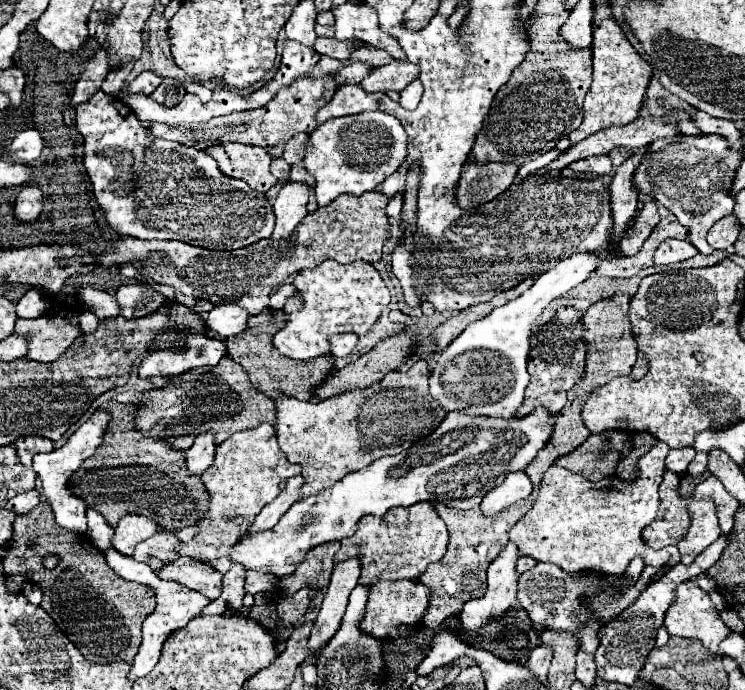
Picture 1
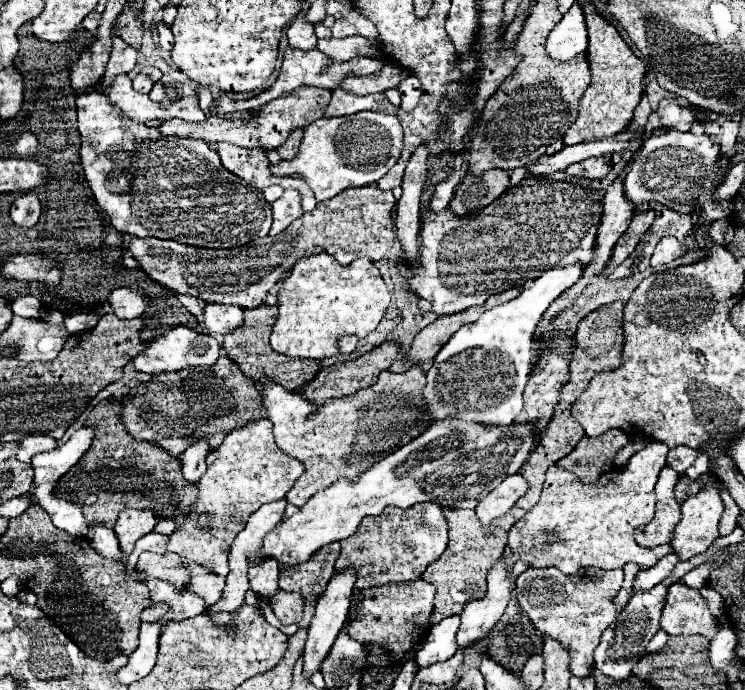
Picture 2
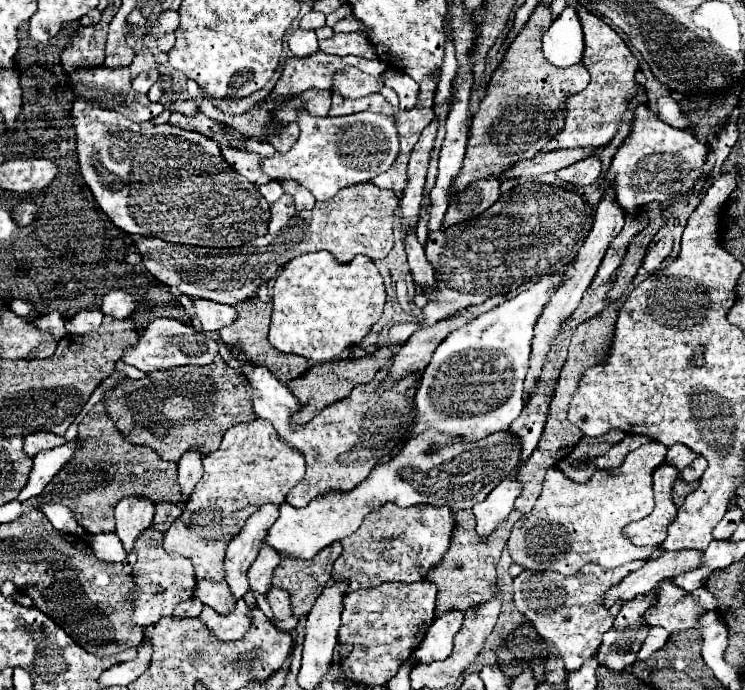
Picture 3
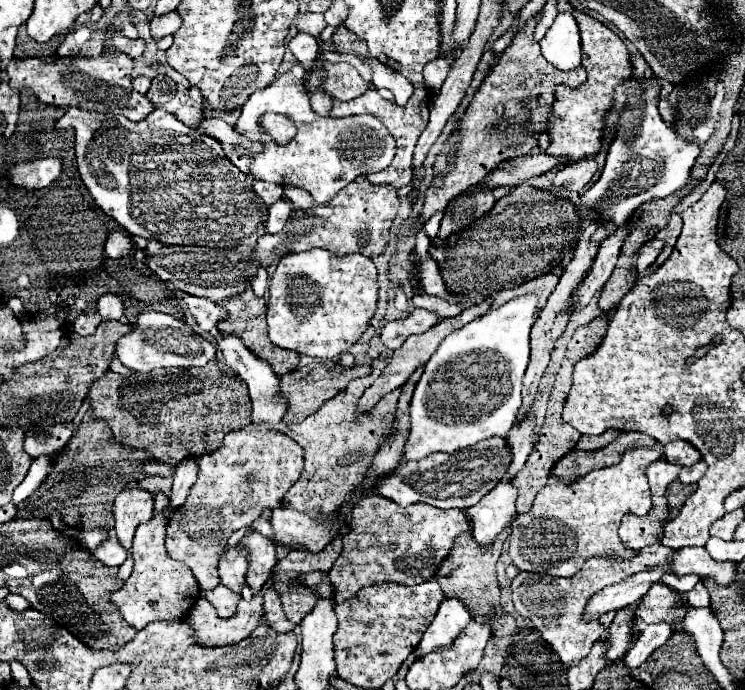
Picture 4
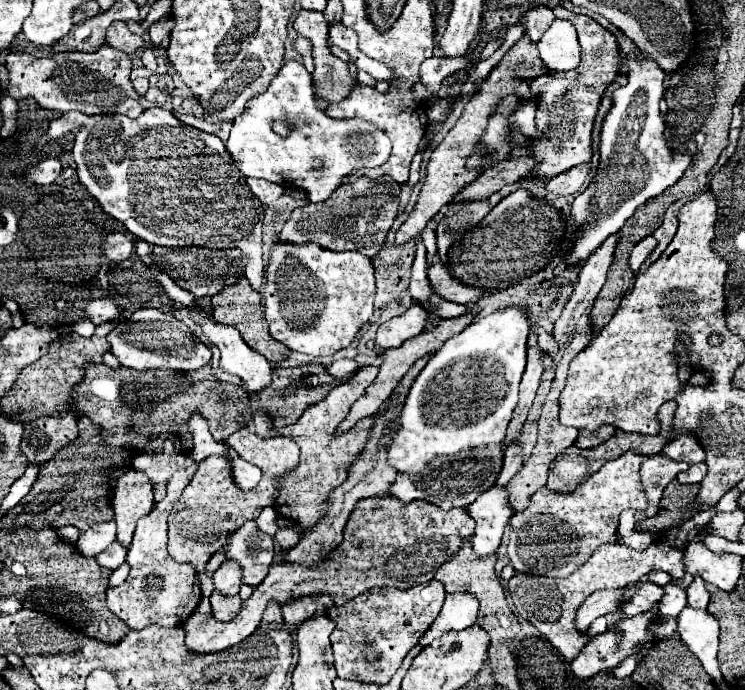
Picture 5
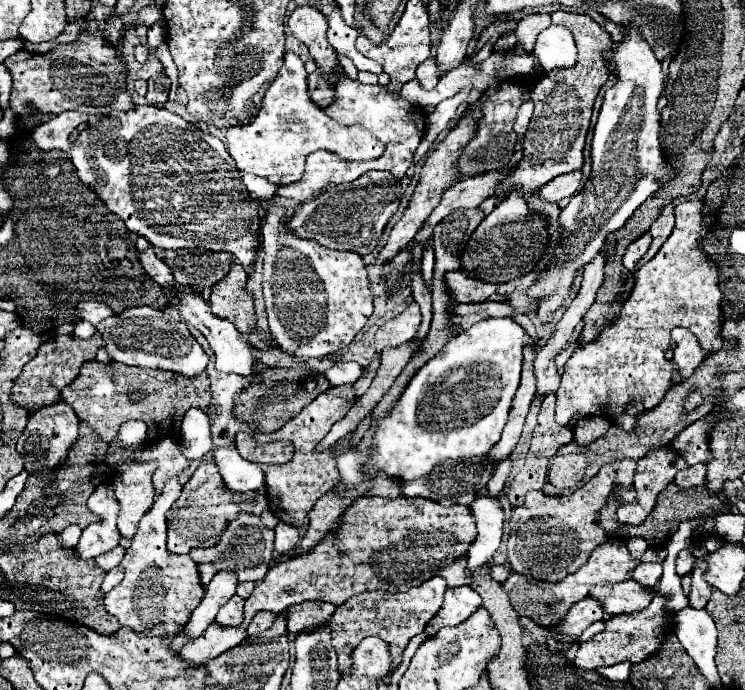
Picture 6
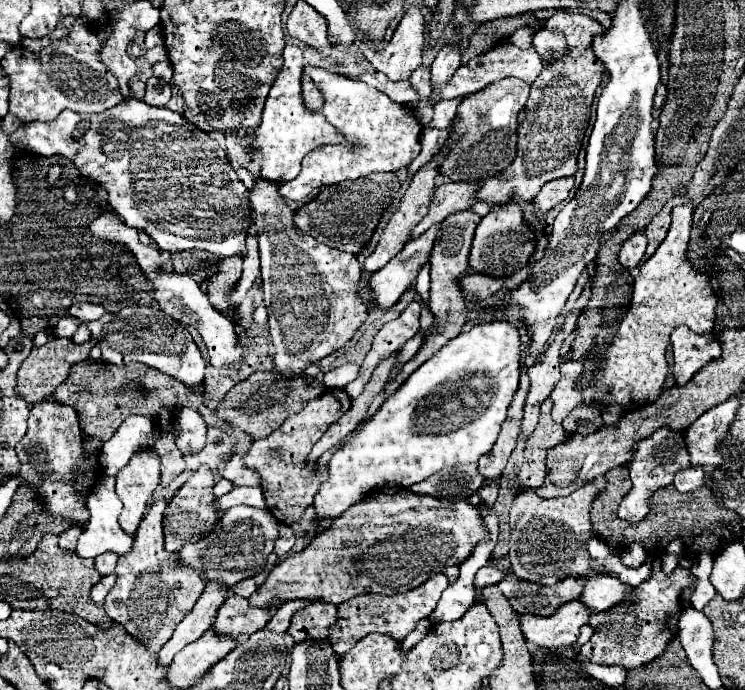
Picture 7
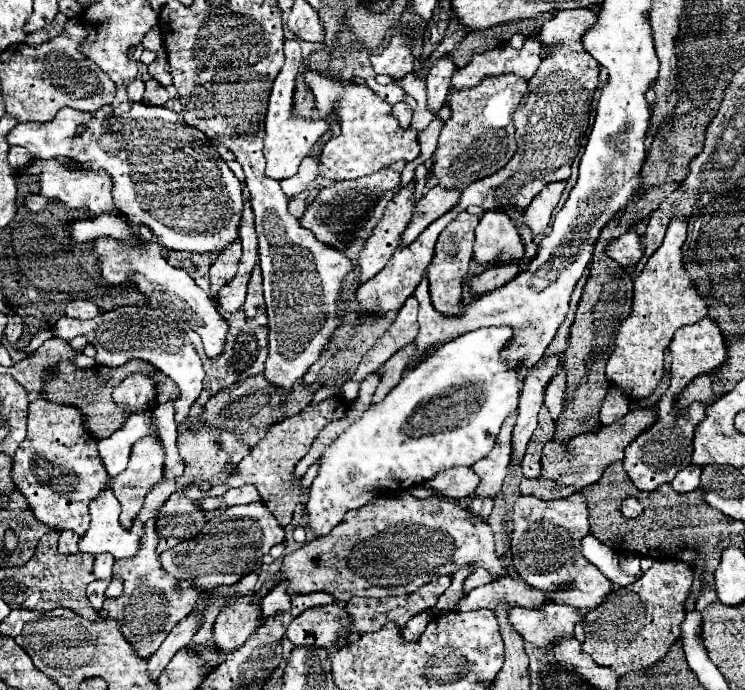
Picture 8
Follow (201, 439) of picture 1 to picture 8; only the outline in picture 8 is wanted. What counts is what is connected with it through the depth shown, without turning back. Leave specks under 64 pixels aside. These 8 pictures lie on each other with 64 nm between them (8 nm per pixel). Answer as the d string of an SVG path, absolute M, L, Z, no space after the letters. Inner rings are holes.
M150 518L144 524L144 530L146 534L142 536L140 552L132 560L116 560L114 564L114 574L120 580L124 580L124 594L114 600L104 600L104 606L100 610L100 616L110 616L120 624L120 632L134 646L140 658L148 658L160 648L168 632L184 616L192 612L194 602L198 598L198 590L192 590L190 582L176 580L162 572L158 552L156 552L158 536L156 536L154 518Z

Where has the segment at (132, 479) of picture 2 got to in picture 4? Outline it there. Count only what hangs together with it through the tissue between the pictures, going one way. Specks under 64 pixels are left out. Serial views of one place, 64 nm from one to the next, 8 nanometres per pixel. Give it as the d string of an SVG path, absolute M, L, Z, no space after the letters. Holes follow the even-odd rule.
M86 412L76 428L76 436L66 444L64 452L54 460L52 472L46 476L44 484L40 484L40 488L28 500L22 502L22 508L18 508L14 520L22 518L50 520L52 512L60 512L60 516L70 528L78 530L112 528L114 526L112 504L118 492L124 488L124 482L136 478L142 482L142 488L152 494L156 492L170 494L172 486L170 478L144 476L140 472L140 462L144 460L152 460L152 456L142 450L118 444L106 422L96 418L92 412Z

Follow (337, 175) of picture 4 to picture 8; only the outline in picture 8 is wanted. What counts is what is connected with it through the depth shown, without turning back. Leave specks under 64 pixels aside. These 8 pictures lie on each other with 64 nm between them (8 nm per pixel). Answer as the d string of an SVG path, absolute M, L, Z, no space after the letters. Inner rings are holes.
M298 40L284 42L284 56L286 56L286 62L284 62L282 70L278 72L274 86L272 86L272 92L270 92L270 102L268 102L268 112L266 112L266 136L264 136L266 176L270 176L274 180L294 176L298 172L302 158L310 152L310 148L328 130L328 122L324 122L324 120L292 120L290 110L292 110L294 80L296 80L296 74L300 72L300 64L302 64Z

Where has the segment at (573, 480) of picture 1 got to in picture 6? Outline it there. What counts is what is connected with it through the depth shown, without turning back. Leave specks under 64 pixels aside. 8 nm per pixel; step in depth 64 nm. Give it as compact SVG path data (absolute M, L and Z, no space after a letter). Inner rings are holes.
M616 460L604 466L594 478L590 478L582 488L570 496L546 496L542 492L528 492L524 504L512 510L510 518L510 538L508 538L508 562L514 572L532 576L544 582L556 582L580 570L592 550L606 542L604 530L598 526L598 512L606 504L606 498L616 490L622 504L634 500L632 476L636 470L636 460Z

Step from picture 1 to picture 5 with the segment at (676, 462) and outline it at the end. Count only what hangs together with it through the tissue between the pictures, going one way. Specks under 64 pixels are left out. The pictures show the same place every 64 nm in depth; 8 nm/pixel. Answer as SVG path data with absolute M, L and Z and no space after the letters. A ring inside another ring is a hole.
M684 432L678 438L670 440L664 446L664 454L672 456L672 460L686 462L690 466L704 462L704 448L700 448L700 442L696 440L696 436L692 436L692 432Z

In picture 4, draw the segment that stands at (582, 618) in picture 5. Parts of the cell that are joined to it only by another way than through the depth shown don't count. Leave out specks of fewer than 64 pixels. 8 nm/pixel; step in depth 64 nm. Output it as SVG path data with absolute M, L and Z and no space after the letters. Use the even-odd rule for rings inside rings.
M660 568L648 570L648 572L640 572L620 584L608 586L600 592L596 592L596 596L592 596L592 600L588 600L588 608L584 610L584 620L592 620L592 618L600 618L606 612L616 612L620 608L626 608L630 604L634 604L636 600L640 600L640 596L644 596L644 592L648 592L648 588L660 580L660 576L664 574L664 570L660 572Z

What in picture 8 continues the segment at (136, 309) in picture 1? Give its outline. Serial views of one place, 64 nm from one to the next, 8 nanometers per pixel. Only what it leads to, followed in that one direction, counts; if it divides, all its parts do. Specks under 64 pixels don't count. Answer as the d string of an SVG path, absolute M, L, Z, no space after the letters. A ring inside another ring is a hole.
M70 300L66 304L66 314L68 318L78 318L78 320L88 320L100 314L100 308L92 304L90 300Z

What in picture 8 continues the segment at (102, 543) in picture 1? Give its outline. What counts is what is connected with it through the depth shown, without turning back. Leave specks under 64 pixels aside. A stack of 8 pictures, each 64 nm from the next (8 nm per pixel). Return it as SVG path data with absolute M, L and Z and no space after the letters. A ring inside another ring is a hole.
M100 554L94 560L94 576L100 580L112 578L112 566L114 566L114 556L112 554Z

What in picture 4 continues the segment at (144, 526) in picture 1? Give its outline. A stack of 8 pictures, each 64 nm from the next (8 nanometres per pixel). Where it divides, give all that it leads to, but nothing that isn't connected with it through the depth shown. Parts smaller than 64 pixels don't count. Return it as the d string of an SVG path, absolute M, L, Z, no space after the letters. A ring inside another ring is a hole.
M130 480L124 490L114 500L114 518L116 518L116 536L120 544L128 550L132 546L134 530L140 522L152 518L154 498L148 490L140 488L138 480Z

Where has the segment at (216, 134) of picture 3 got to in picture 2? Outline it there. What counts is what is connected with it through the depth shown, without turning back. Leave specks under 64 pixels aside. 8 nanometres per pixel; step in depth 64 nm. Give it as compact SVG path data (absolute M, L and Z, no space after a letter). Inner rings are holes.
M302 86L296 92L290 92L282 98L276 98L272 102L268 102L266 106L262 106L256 112L256 118L250 122L240 122L240 120L224 120L224 118L208 118L204 122L184 122L184 120L166 120L160 130L166 134L176 134L176 136L190 136L190 138L202 138L208 144L214 142L228 142L228 144L236 144L236 146L258 146L258 148L278 148L280 144L284 144L284 140L288 138L288 134L294 128L302 128L306 124L310 124L312 120L324 116L324 108L330 104L330 90L322 90L322 88L310 88L310 86Z

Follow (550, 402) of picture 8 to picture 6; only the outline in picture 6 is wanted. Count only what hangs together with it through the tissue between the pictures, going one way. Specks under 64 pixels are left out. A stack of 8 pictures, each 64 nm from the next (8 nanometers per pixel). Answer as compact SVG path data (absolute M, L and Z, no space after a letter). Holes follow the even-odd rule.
M688 200L676 206L676 224L668 240L662 244L658 254L646 262L636 274L634 274L634 288L630 298L626 300L622 314L616 318L616 322L610 328L604 328L596 342L586 344L578 348L572 358L564 366L560 388L556 390L556 422L568 424L572 416L604 416L616 424L620 424L624 430L634 428L634 416L654 408L670 390L670 378L672 378L672 364L666 358L666 350L670 346L670 332L676 326L684 326L690 332L696 334L700 344L712 352L720 350L722 346L728 346L722 340L720 326L722 326L722 292L718 288L718 274L716 266L708 262L708 258L698 250L698 238L708 232L708 228L702 224L704 204L702 200Z

